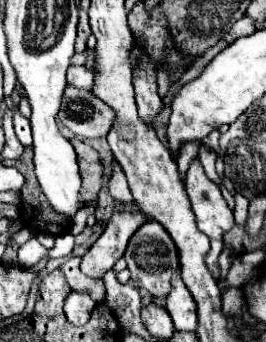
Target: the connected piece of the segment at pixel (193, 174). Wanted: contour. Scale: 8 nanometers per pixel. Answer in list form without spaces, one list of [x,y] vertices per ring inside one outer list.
[[[193,159],[193,161],[191,161],[191,167],[189,167],[187,179],[185,179],[185,191],[187,191],[187,197],[189,197],[189,201],[191,201],[191,209],[193,209],[193,213],[195,213],[197,227],[199,227],[199,229],[209,237],[209,241],[211,241],[211,249],[209,249],[209,253],[207,253],[207,257],[205,257],[205,263],[207,263],[209,271],[213,273],[213,277],[219,279],[219,277],[221,277],[221,269],[219,269],[217,259],[219,259],[219,255],[221,255],[221,251],[223,251],[223,233],[227,233],[227,231],[233,227],[233,223],[235,223],[235,221],[233,221],[233,211],[231,211],[229,205],[225,203],[219,185],[215,185],[213,181],[207,179],[207,175],[205,175],[199,159]]]

